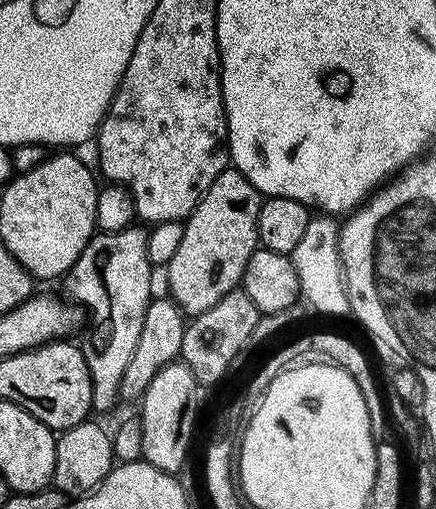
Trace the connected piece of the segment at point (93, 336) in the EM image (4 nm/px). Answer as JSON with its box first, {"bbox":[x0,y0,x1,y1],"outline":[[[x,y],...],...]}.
{"bbox":[63,224,155,412],"outline":[[[134,224],[119,232],[94,233],[79,260],[75,260],[63,278],[66,292],[74,298],[72,301],[89,313],[89,327],[79,345],[91,374],[93,410],[97,412],[111,409],[121,398],[123,372],[135,353],[143,316],[155,294],[155,268],[147,260],[146,231],[140,228]]]}

